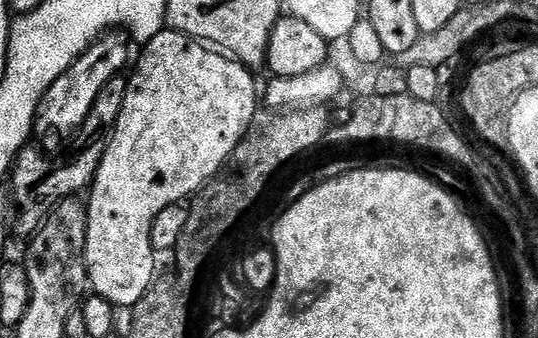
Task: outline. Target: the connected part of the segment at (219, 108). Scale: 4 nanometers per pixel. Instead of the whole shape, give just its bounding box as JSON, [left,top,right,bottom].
[82,29,257,309]

